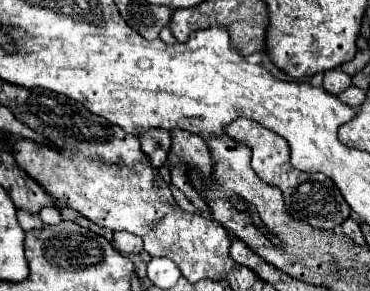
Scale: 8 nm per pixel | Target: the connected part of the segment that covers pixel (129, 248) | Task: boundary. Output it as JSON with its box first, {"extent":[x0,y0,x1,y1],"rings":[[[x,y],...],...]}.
{"extent":[114,232,142,254],"rings":[[[114,232],[114,248],[122,254],[134,254],[142,250],[142,238],[128,232]]]}

